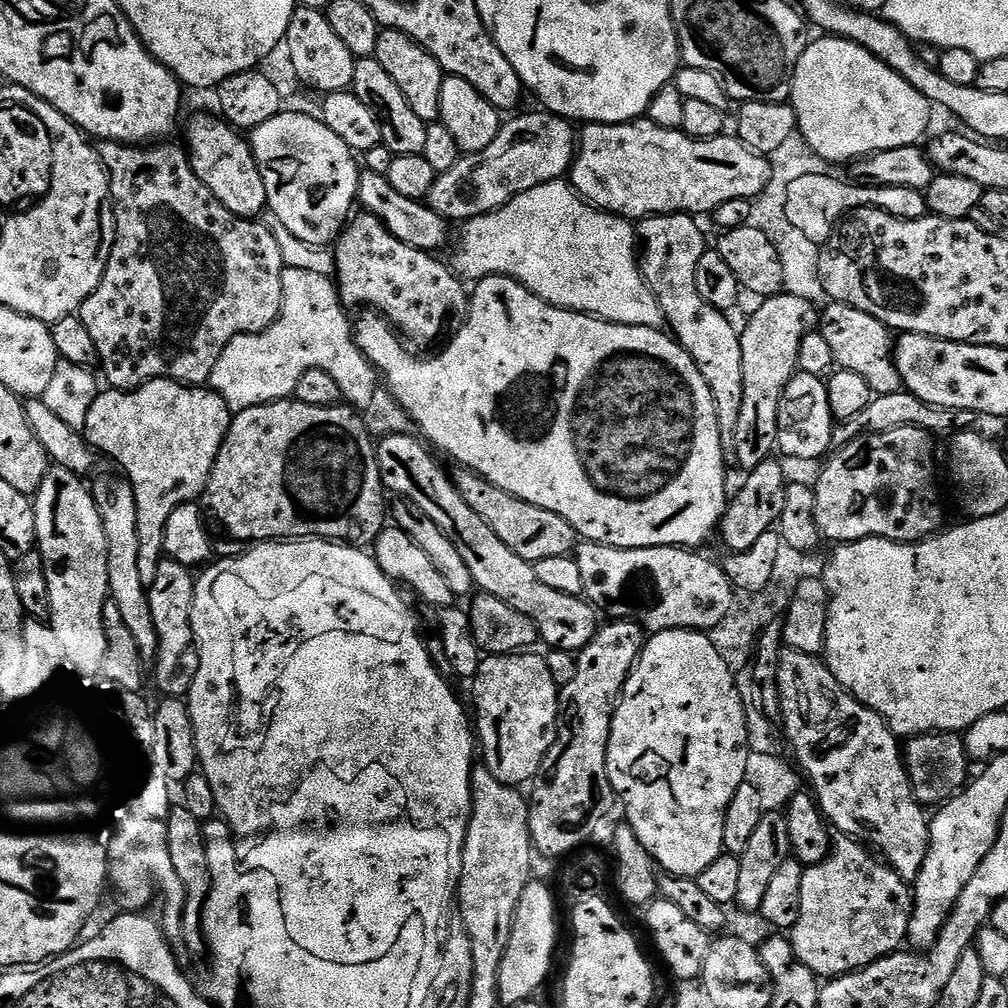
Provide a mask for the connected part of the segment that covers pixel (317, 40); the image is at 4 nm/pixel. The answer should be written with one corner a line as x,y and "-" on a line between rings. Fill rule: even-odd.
297,7
296,13
290,18
284,39
290,44
295,73
305,89
313,88
308,90
320,92
319,94
347,92
351,89
358,57
350,54
349,48
342,43
342,38
334,34
327,15
321,9

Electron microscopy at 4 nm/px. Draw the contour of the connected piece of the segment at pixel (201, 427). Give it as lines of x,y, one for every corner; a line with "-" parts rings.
151,380
132,392
104,390
97,395
94,406
90,406
86,426
82,429
84,439
97,453
105,452
121,468
119,471
131,482
134,490
134,502
138,506
138,574
145,586
152,584
154,574
158,574
166,521
178,506
199,501
203,496
233,415
227,402
211,387
179,384
177,380

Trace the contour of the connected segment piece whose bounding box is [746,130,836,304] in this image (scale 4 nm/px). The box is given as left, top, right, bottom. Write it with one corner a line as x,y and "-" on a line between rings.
798,130
794,134
790,134
782,142
782,145
778,146
778,150
772,152
769,164
772,168
771,180
759,195
753,197
750,215
746,224
751,229
761,230
774,242
782,261
785,291
789,295
806,298
807,301
815,304
823,303
827,296
820,280
821,247
811,242
806,234
799,232
799,229
795,229
791,225
786,215
787,191
789,190
790,182
802,178
803,175
821,174
827,177
835,175
835,165
829,163
826,159
822,159
806,142
805,136

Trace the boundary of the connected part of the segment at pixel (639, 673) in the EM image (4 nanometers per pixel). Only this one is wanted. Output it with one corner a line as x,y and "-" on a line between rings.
671,628
665,632
651,633
645,639
644,649
641,650
638,662
628,676
624,693
620,695
620,702
616,705
616,713
610,726
606,766
613,793
618,797
619,803
620,800
624,803
624,812
628,815
625,816
626,823
632,827
634,834
638,834
638,842
646,846
646,850
667,875
698,877
702,874
702,870
706,870
706,866
710,866
710,862
714,862
714,858
718,858
724,852
722,826
726,810
730,806
730,798
734,798
734,790
738,790
738,786
745,783
748,756
747,720
742,698
739,697
736,677
722,660
721,654
715,650
709,633
691,628

